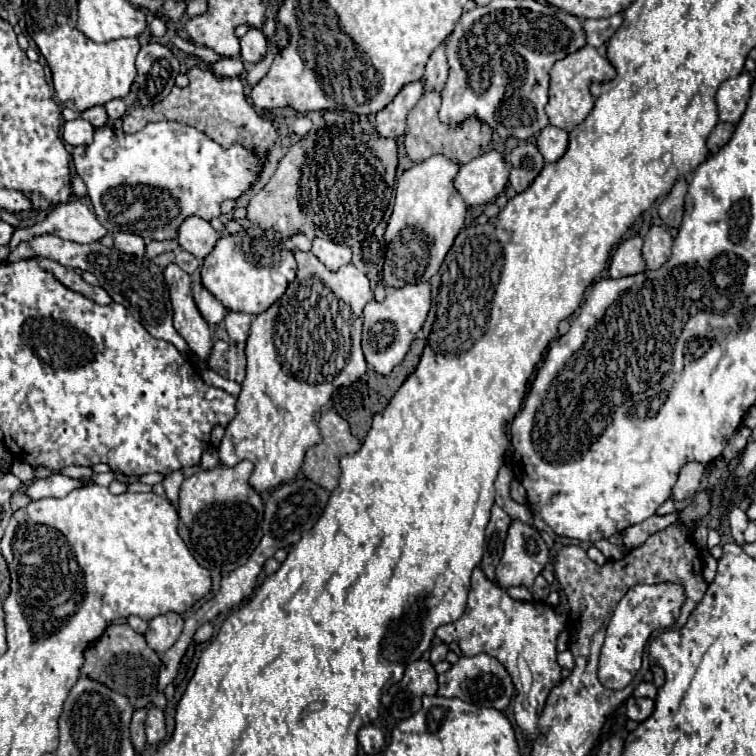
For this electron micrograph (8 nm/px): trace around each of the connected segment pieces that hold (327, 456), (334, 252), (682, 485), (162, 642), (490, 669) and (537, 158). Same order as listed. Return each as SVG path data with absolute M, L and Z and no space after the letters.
M329 410L319 420L323 440L311 446L305 454L303 474L325 490L333 490L339 484L339 460L345 454L355 454L361 444L349 432L347 420L343 420L335 410Z
M315 238L311 252L329 268L329 270L339 270L343 264L351 262L351 248L335 244L327 238Z
M687 462L681 472L679 472L679 480L673 486L673 500L685 500L689 496L693 496L701 484L703 478L703 470L705 466L699 462Z
M167 612L167 614L155 616L149 622L149 628L143 636L151 650L155 650L157 654L163 654L177 642L177 638L181 636L181 630L183 630L183 618L177 612Z
M477 654L471 658L459 658L457 664L453 664L445 674L439 674L439 696L445 698L461 698L465 702L473 702L477 706L491 706L497 710L507 708L507 704L511 702L513 694L515 694L515 684L511 680L511 676L507 674L507 670L503 668L503 664L499 664L499 660L495 660L493 656L487 654Z
M523 142L505 156L505 164L509 164L509 168L511 168L509 186L515 192L523 192L535 180L535 176L541 172L545 160L535 144Z

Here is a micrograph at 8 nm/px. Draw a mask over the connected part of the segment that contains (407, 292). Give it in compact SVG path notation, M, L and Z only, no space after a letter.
M417 282L397 290L389 290L383 302L371 300L363 310L363 352L369 368L373 368L379 374L389 374L393 366L397 366L405 358L415 334L421 330L429 314L429 308L431 308L429 282Z

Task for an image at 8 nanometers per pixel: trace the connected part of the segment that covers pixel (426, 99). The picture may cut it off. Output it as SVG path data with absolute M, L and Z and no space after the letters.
M425 92L421 96L421 100L415 104L415 108L411 110L411 114L407 118L407 132L405 132L405 150L407 150L409 160L423 162L435 154L443 154L449 160L455 160L459 164L467 164L475 156L485 154L489 150L493 130L475 118L465 120L461 124L461 130L451 130L449 126L441 124L437 118L439 104L441 104L441 96L437 92Z

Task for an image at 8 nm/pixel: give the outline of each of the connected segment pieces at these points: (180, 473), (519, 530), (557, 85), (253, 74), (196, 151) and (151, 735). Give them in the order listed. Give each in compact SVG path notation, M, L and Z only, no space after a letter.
M195 464L195 466L181 468L181 470L171 472L169 476L165 476L165 480L163 480L165 494L167 494L167 498L169 498L173 504L177 504L177 498L179 498L179 486L181 486L181 482L183 482L187 476L191 476L191 474L199 472L199 470L201 470L201 466L199 466L199 464Z
M513 520L505 540L505 552L495 568L495 580L501 588L531 588L537 574L549 562L549 548L533 526Z
M585 44L583 48L579 48L573 54L567 54L563 60L557 60L551 68L549 102L545 106L545 112L549 116L549 124L571 132L577 124L581 124L587 118L587 114L593 108L595 100L589 92L589 84L591 82L605 82L605 80L611 80L613 76L615 76L615 68L603 56L599 56L599 52L589 44Z
M273 43L268 47L265 58L255 64L247 73L247 83L253 87L258 83L268 72L275 56L278 54L279 48Z
M153 122L135 134L125 134L109 126L95 130L95 140L89 146L77 146L73 150L73 162L77 174L83 178L89 190L89 200L97 220L107 232L131 232L141 238L171 240L177 236L181 222L189 216L201 216L213 220L221 216L219 206L227 198L241 198L259 178L263 160L245 146L221 148L193 126L179 122Z
M151 708L149 710L147 722L145 722L145 732L147 732L147 742L149 744L159 744L167 736L163 710L159 710L159 708Z

